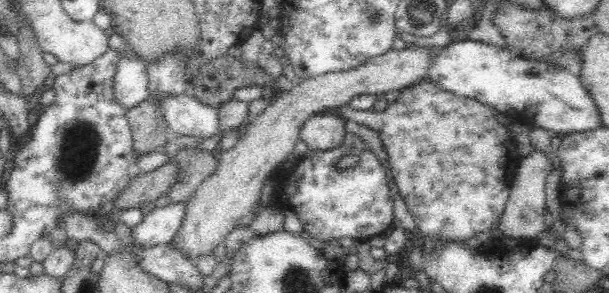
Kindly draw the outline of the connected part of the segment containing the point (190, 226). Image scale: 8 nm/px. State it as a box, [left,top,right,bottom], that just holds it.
[170,46,438,262]

